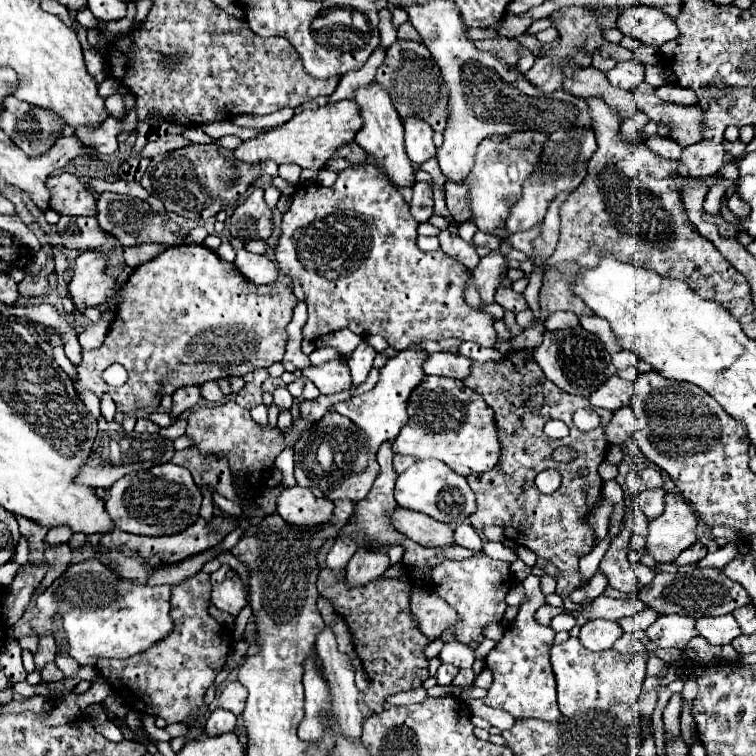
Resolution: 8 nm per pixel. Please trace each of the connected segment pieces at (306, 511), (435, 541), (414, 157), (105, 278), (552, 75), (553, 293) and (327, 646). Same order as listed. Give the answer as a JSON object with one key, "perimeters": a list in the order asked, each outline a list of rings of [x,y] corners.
{"perimeters":[[[[294,486],[282,490],[276,502],[276,512],[292,526],[322,528],[334,520],[334,504],[328,498],[314,496],[308,488]]],[[[396,508],[392,514],[392,520],[400,532],[404,532],[410,540],[414,540],[420,546],[456,546],[454,540],[454,528],[444,522],[436,522],[426,514]]],[[[406,116],[402,122],[406,130],[406,154],[414,162],[414,166],[420,166],[436,154],[432,128],[426,120],[420,120],[418,116]]],[[[90,250],[80,254],[72,264],[72,278],[70,278],[70,294],[74,298],[76,310],[86,306],[108,306],[110,302],[116,306],[116,298],[110,300],[114,278],[104,272],[108,266],[108,254],[100,250]]],[[[578,6],[556,10],[550,18],[554,18],[556,28],[560,30],[560,42],[558,42],[556,48],[550,48],[546,54],[542,54],[542,56],[536,58],[536,64],[526,72],[526,78],[532,84],[540,86],[544,92],[552,92],[552,90],[560,88],[562,82],[564,82],[564,78],[566,78],[564,76],[564,68],[566,66],[570,66],[570,68],[574,68],[574,66],[586,68],[586,66],[592,64],[592,54],[604,42],[600,30],[616,26],[616,18],[618,18],[620,12],[622,12],[622,8],[616,8],[608,16],[596,16],[594,12],[588,12],[584,8],[578,8]]],[[[556,270],[544,272],[542,288],[540,288],[540,308],[542,308],[544,320],[548,318],[548,314],[552,314],[556,310],[570,310],[576,316],[592,314],[592,310],[586,308],[578,296],[574,296],[572,284],[568,280],[564,280],[564,276]]],[[[324,626],[324,630],[316,636],[316,654],[320,656],[322,660],[322,668],[324,668],[324,676],[330,684],[330,690],[332,690],[332,700],[334,700],[334,714],[342,726],[342,732],[348,736],[348,738],[358,738],[360,732],[362,732],[362,712],[358,708],[358,688],[354,684],[354,670],[360,664],[360,658],[353,651],[351,654],[345,654],[338,650],[338,644],[336,644],[336,636],[334,632],[330,630],[330,626]]]]}

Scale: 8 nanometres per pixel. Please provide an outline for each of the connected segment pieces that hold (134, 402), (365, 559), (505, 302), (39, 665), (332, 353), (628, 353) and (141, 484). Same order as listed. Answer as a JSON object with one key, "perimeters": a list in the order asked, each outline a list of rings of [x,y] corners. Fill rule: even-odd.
{"perimeters":[[[[180,244],[180,246],[172,246],[172,248],[166,248],[162,254],[158,254],[154,260],[150,262],[144,262],[142,266],[138,266],[132,276],[128,278],[128,282],[120,288],[118,292],[120,296],[120,302],[118,302],[118,312],[108,328],[108,334],[106,334],[106,340],[100,348],[94,348],[94,350],[82,350],[82,362],[76,364],[76,380],[74,380],[74,388],[76,392],[80,394],[82,390],[90,390],[94,392],[98,398],[102,398],[104,394],[110,394],[110,398],[114,400],[116,404],[116,410],[128,414],[128,412],[134,412],[134,410],[142,410],[142,408],[158,408],[160,406],[160,400],[162,400],[162,390],[164,390],[164,396],[166,394],[172,394],[174,390],[182,388],[182,386],[200,386],[208,380],[218,380],[218,378],[232,378],[232,376],[246,376],[248,372],[256,370],[256,368],[268,368],[272,366],[274,362],[280,362],[282,356],[284,356],[284,344],[286,344],[286,324],[292,316],[292,308],[296,304],[296,296],[292,294],[292,288],[282,284],[282,282],[272,282],[268,286],[256,286],[256,284],[250,284],[236,268],[234,264],[230,262],[224,262],[220,260],[212,250],[208,250],[206,246],[202,244]],[[112,364],[122,364],[126,370],[128,370],[128,380],[124,386],[120,388],[112,388],[110,384],[106,384],[102,380],[102,372],[112,366]]],[[[358,550],[346,566],[346,584],[354,588],[368,584],[382,576],[388,566],[386,554],[380,554],[378,550]]],[[[498,288],[496,290],[496,302],[500,306],[504,306],[506,310],[512,310],[512,312],[522,312],[522,310],[528,310],[528,302],[524,298],[524,294],[518,294],[514,292],[512,288]]],[[[52,636],[40,638],[38,650],[36,650],[36,654],[34,654],[36,670],[42,670],[48,662],[54,662],[54,658],[56,658],[56,650],[54,650],[54,640],[52,640]]],[[[326,346],[326,348],[316,348],[312,354],[310,354],[310,362],[314,366],[320,366],[320,364],[326,364],[330,360],[346,360],[342,354],[338,354],[334,348]]],[[[620,350],[620,352],[614,352],[614,354],[612,354],[612,364],[614,364],[618,370],[624,370],[624,368],[628,368],[628,366],[636,366],[638,360],[640,360],[640,358],[638,358],[636,352],[632,352],[632,350]]],[[[172,462],[152,466],[144,472],[130,472],[108,488],[106,512],[124,532],[144,536],[170,536],[186,530],[196,522],[202,494],[192,480],[192,474]]]]}

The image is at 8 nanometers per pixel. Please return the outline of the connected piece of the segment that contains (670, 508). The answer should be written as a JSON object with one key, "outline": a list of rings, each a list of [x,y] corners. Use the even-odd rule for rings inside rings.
{"outline":[[[668,494],[666,496],[666,510],[656,520],[648,522],[646,554],[650,558],[654,558],[656,566],[674,564],[676,558],[696,542],[696,526],[698,526],[698,520],[694,516],[694,510],[684,502],[684,498],[678,494]]]}

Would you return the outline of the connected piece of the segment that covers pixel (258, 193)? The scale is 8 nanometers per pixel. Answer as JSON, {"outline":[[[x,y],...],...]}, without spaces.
{"outline":[[[256,188],[250,196],[246,196],[246,198],[236,206],[236,210],[234,210],[232,218],[230,218],[230,232],[232,232],[232,236],[240,236],[240,234],[236,234],[236,232],[238,232],[236,226],[255,226],[257,236],[261,240],[268,239],[272,236],[273,231],[273,222],[270,222],[270,216],[272,216],[272,210],[270,210],[270,208],[266,206],[266,202],[264,202],[264,190]]]}

